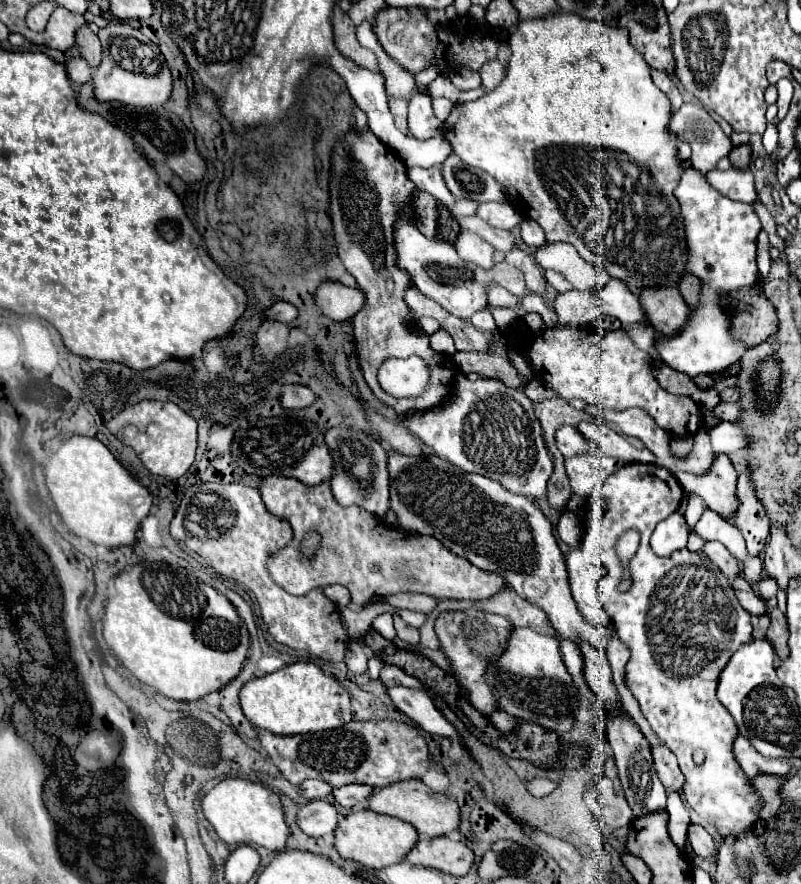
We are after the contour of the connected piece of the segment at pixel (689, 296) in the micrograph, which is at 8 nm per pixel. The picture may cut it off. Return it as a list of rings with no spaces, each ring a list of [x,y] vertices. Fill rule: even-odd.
[[[683,274],[681,280],[679,280],[679,284],[677,284],[677,288],[679,288],[679,292],[683,294],[685,302],[687,302],[689,306],[695,306],[695,302],[697,302],[697,292],[699,292],[699,280],[697,280],[693,274]]]

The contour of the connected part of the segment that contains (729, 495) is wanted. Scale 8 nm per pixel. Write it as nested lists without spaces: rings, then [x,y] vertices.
[[[717,454],[715,466],[711,466],[707,474],[677,474],[677,480],[685,494],[699,494],[707,508],[723,518],[729,518],[735,512],[737,472],[725,454]]]

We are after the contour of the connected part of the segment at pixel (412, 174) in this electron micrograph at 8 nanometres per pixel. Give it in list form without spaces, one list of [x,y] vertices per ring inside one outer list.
[[[433,166],[433,168],[409,168],[409,170],[407,170],[407,178],[409,178],[419,190],[425,190],[425,192],[433,194],[433,196],[437,198],[437,202],[453,216],[455,196],[447,190],[439,166]]]

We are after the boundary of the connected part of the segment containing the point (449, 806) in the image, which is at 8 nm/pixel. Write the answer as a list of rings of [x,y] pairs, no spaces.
[[[405,780],[405,782],[395,782],[391,786],[385,786],[385,788],[375,788],[367,802],[369,802],[367,808],[371,808],[373,812],[395,816],[395,818],[411,824],[417,830],[419,838],[449,836],[459,826],[457,802],[441,792],[433,792],[421,780]]]

